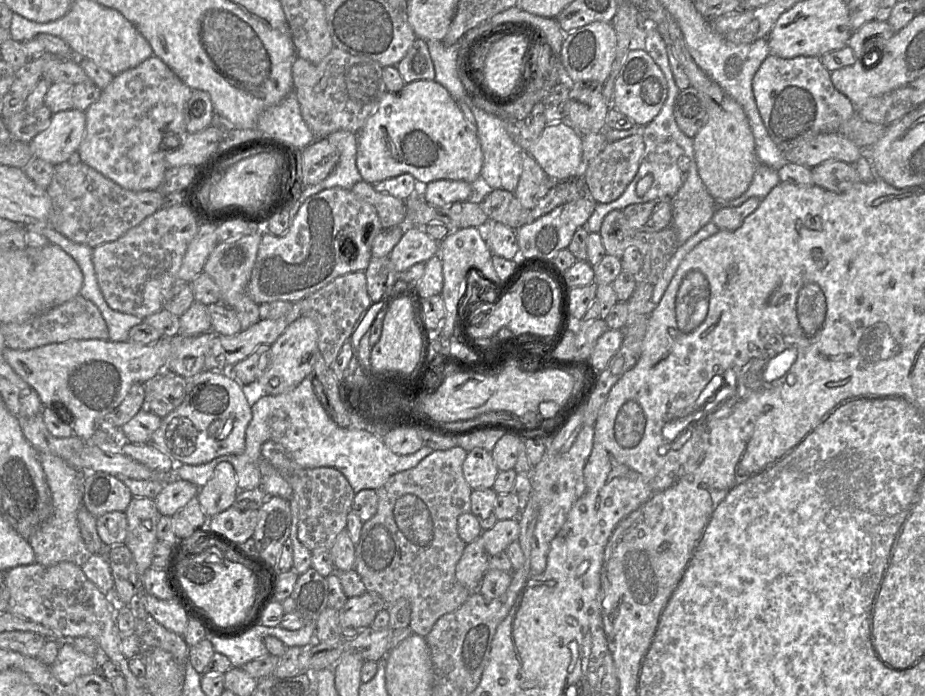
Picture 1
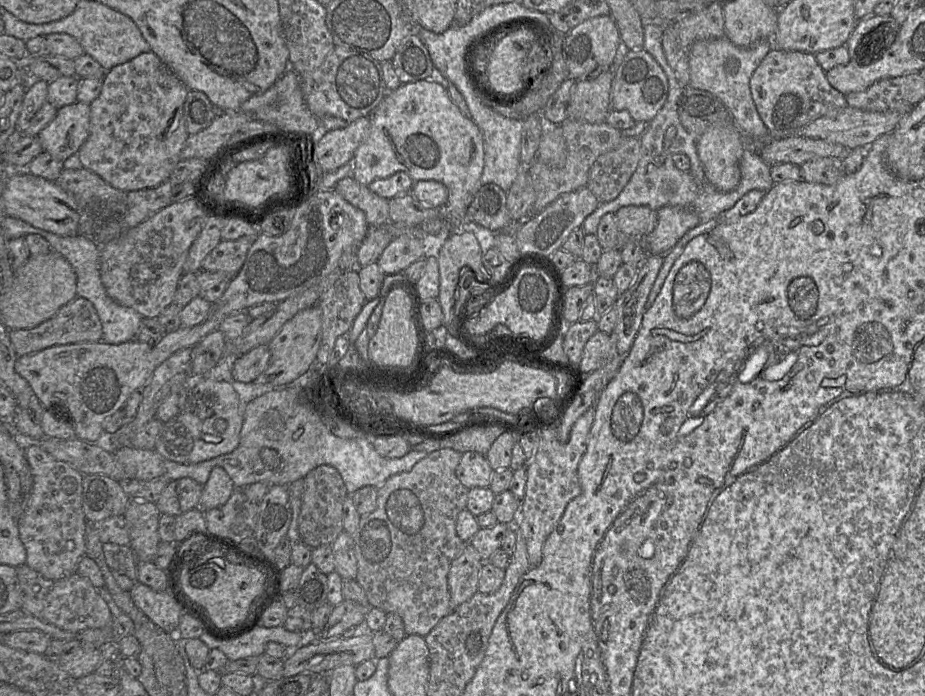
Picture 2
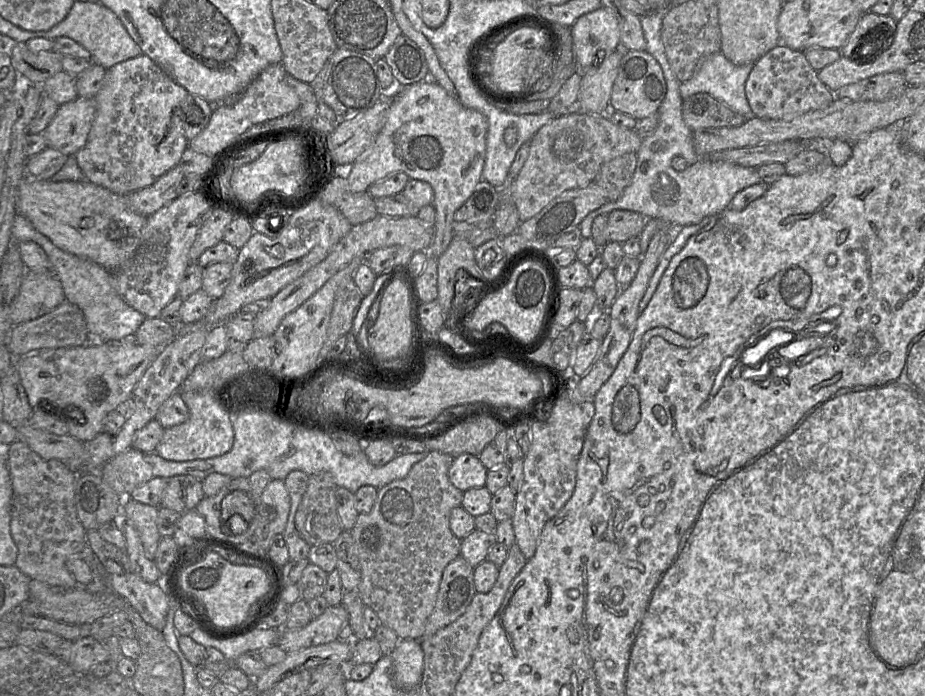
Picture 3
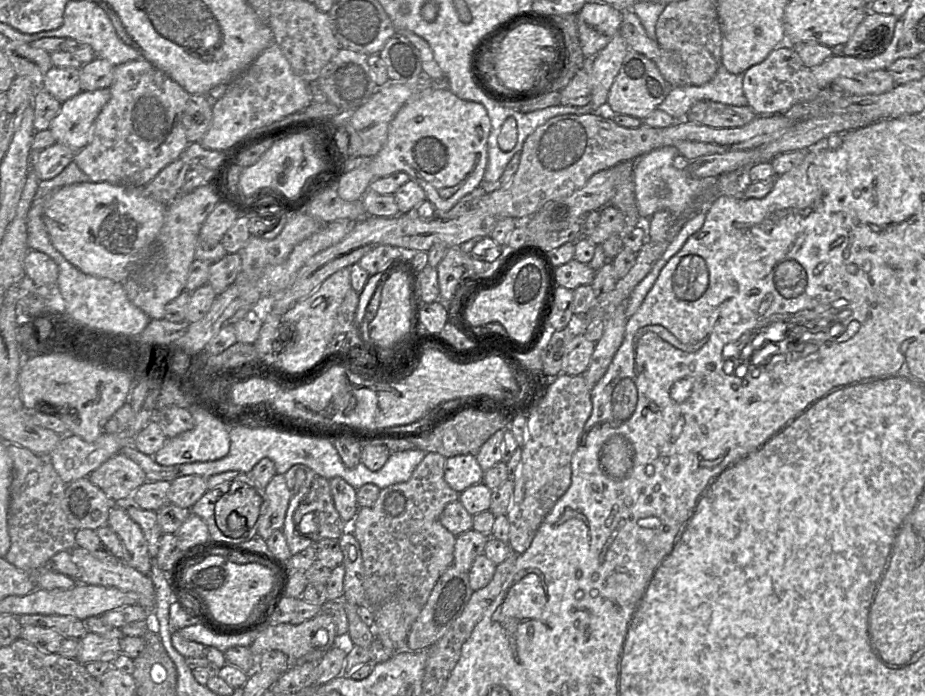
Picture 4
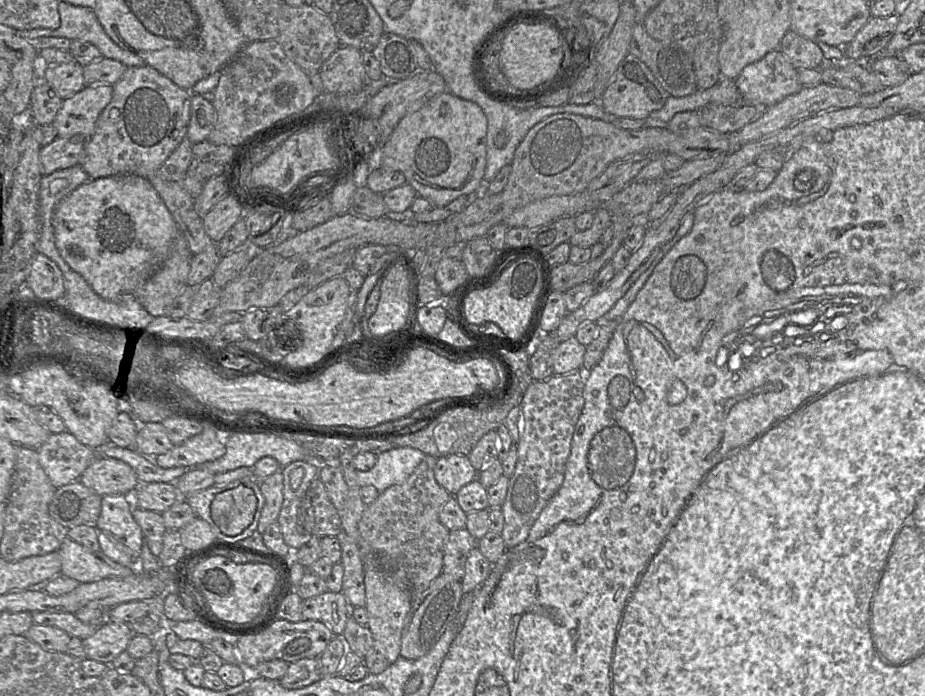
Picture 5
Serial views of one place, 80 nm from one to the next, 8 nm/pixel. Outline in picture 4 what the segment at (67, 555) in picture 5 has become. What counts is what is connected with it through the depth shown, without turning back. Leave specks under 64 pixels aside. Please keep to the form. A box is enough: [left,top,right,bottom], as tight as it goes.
[71,547,155,618]

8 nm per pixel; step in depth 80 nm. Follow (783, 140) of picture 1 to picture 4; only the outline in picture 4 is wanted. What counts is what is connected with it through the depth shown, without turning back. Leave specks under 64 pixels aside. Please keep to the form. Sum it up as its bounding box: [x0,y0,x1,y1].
[742,43,820,116]

